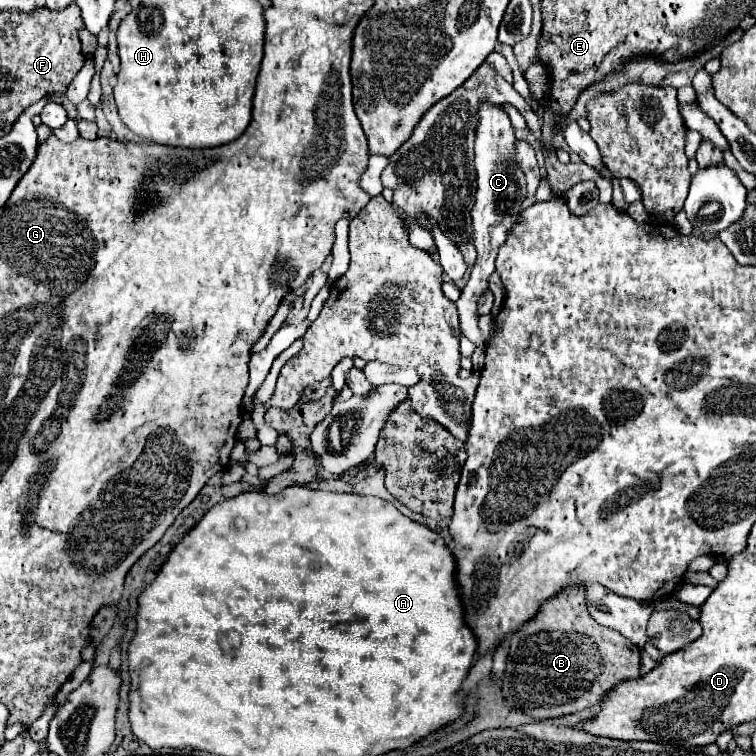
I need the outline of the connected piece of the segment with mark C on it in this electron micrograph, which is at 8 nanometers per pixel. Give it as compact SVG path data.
M484 102L480 106L480 122L476 128L476 148L474 148L478 190L476 190L476 202L472 208L472 228L474 228L474 244L476 244L478 260L472 268L468 283L462 290L462 298L456 302L460 310L460 328L464 336L476 346L484 344L478 330L478 304L476 302L488 289L488 280L494 272L496 252L506 240L506 234L512 228L512 224L516 224L518 214L522 212L522 200L526 198L526 180L514 160L514 142L516 142L516 136L514 136L514 130L506 112L500 106L490 106Z

